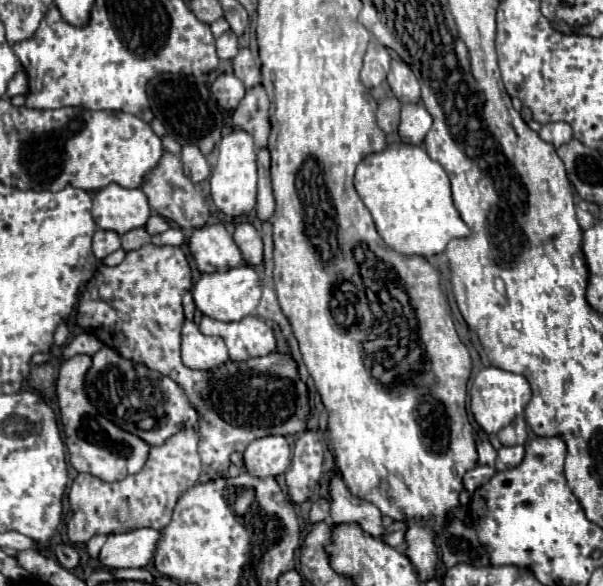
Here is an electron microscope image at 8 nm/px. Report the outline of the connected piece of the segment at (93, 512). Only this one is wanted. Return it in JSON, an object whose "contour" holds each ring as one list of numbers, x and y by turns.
{"contour":[[185,427,183,431,179,431,171,439,167,439,163,445,151,447,151,455,149,455,143,471,137,475,129,475,117,483,105,483,97,477,91,477,89,473,79,473,71,485,71,491,69,491,69,503,73,509,73,517,67,523,67,535,69,535,71,543,73,541,85,543,93,535,99,535,99,533,123,533,123,531,131,531,137,527,151,527,151,529,161,531,171,521,171,511,173,511,179,495,185,489,189,489,191,485,195,485,199,479,201,457,199,457,197,445,199,445,197,429]]}

